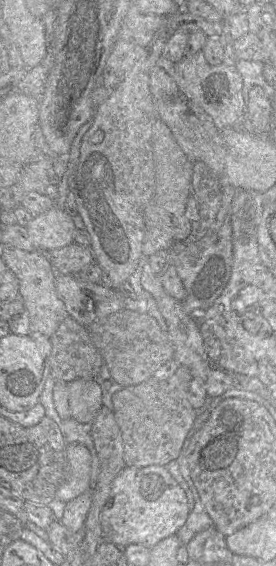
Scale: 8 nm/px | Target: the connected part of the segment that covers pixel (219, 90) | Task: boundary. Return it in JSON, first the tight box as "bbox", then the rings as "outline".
{"bbox":[175,51,246,128],"outline":[[[202,51],[189,53],[183,57],[175,68],[175,82],[178,96],[182,96],[209,115],[220,128],[241,128],[241,118],[246,111],[243,94],[243,79],[234,66],[223,63],[210,65]]]}

